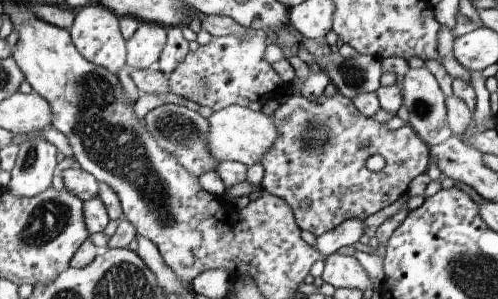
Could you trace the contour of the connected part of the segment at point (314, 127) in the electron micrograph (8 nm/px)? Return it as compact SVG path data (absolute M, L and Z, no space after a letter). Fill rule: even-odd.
M339 92L333 97L323 94L315 99L291 95L274 111L273 117L279 137L275 139L271 151L263 155L260 163L265 169L261 179L262 189L275 197L285 199L294 211L298 226L302 231L313 233L315 237L321 237L328 231L334 230L347 219L366 220L369 215L397 201L407 193L409 183L427 169L427 161L431 157L425 147L425 141L421 141L421 137L409 123L397 130L388 129L385 123L382 124L363 115L355 107L352 99ZM371 155L380 155L385 160L385 166L378 172L370 171L366 167L367 159ZM306 199L311 201L311 205L304 210L300 204Z

